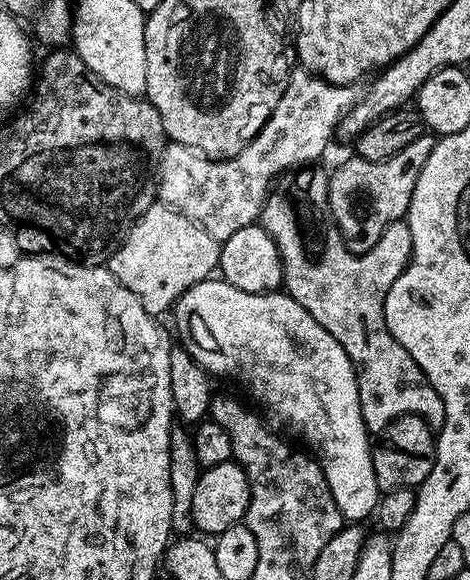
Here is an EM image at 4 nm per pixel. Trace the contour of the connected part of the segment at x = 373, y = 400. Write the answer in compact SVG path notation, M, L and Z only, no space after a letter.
M299 167L293 171L287 171L274 182L266 201L262 204L260 224L262 228L272 235L276 247L280 251L282 260L282 283L285 292L348 355L348 359L354 368L354 374L358 380L358 394L360 395L360 415L366 424L366 432L371 435L380 435L400 415L416 415L423 417L430 424L431 429L437 431L444 423L444 403L440 395L432 387L432 383L420 371L416 359L400 347L398 340L388 331L388 323L384 315L384 303L392 283L400 279L400 275L412 260L412 231L405 220L392 223L380 235L376 247L372 247L367 253L353 253L338 236L336 223L330 217L330 204L328 203L328 183L330 182L327 170L314 169L318 167Z

